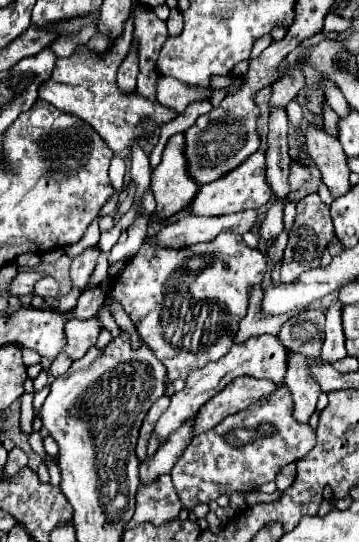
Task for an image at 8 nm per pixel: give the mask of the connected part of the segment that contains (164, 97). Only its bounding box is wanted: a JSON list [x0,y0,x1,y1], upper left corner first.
[157,76,211,114]

